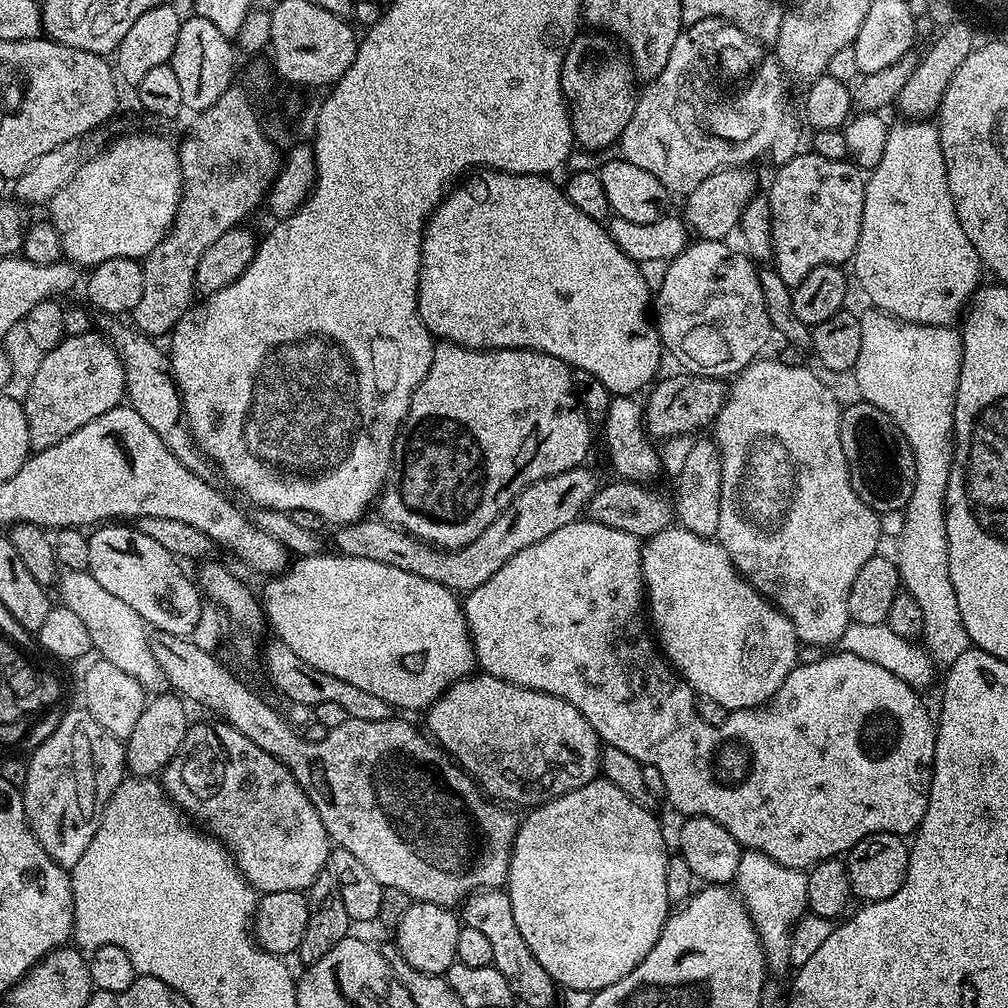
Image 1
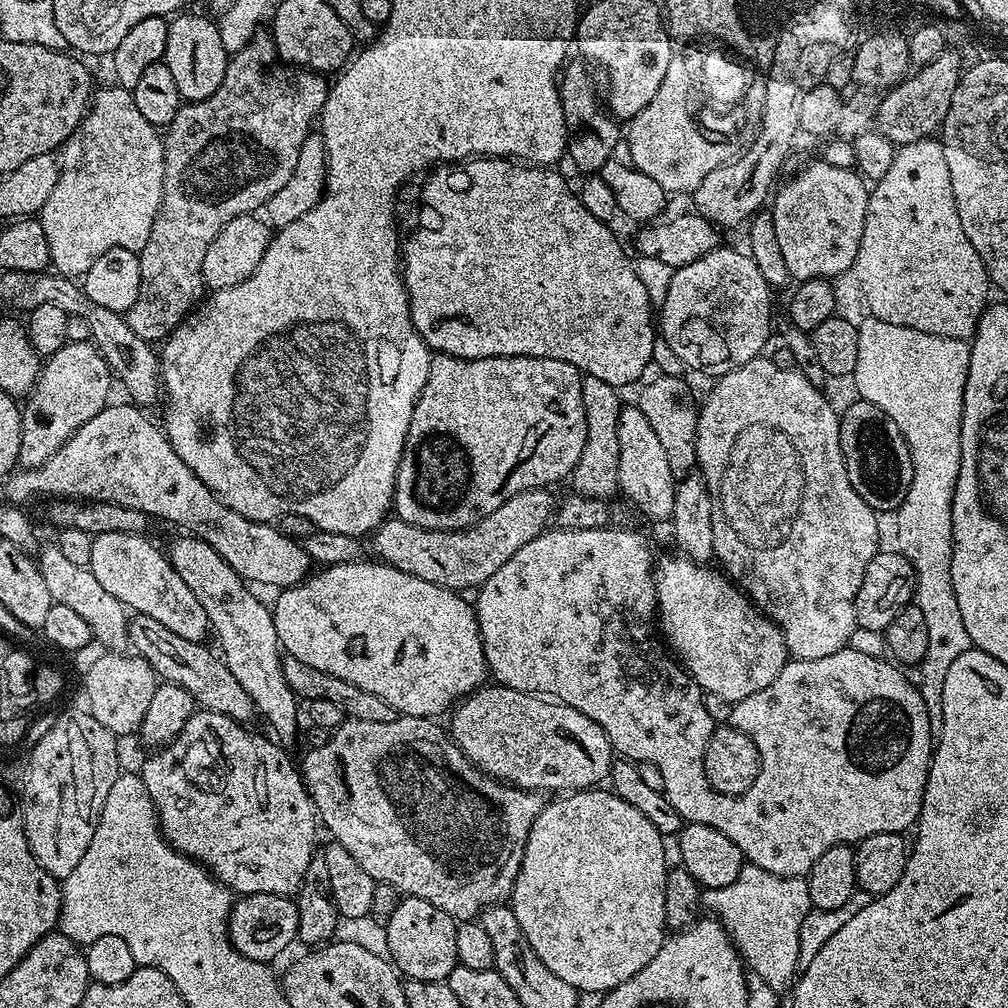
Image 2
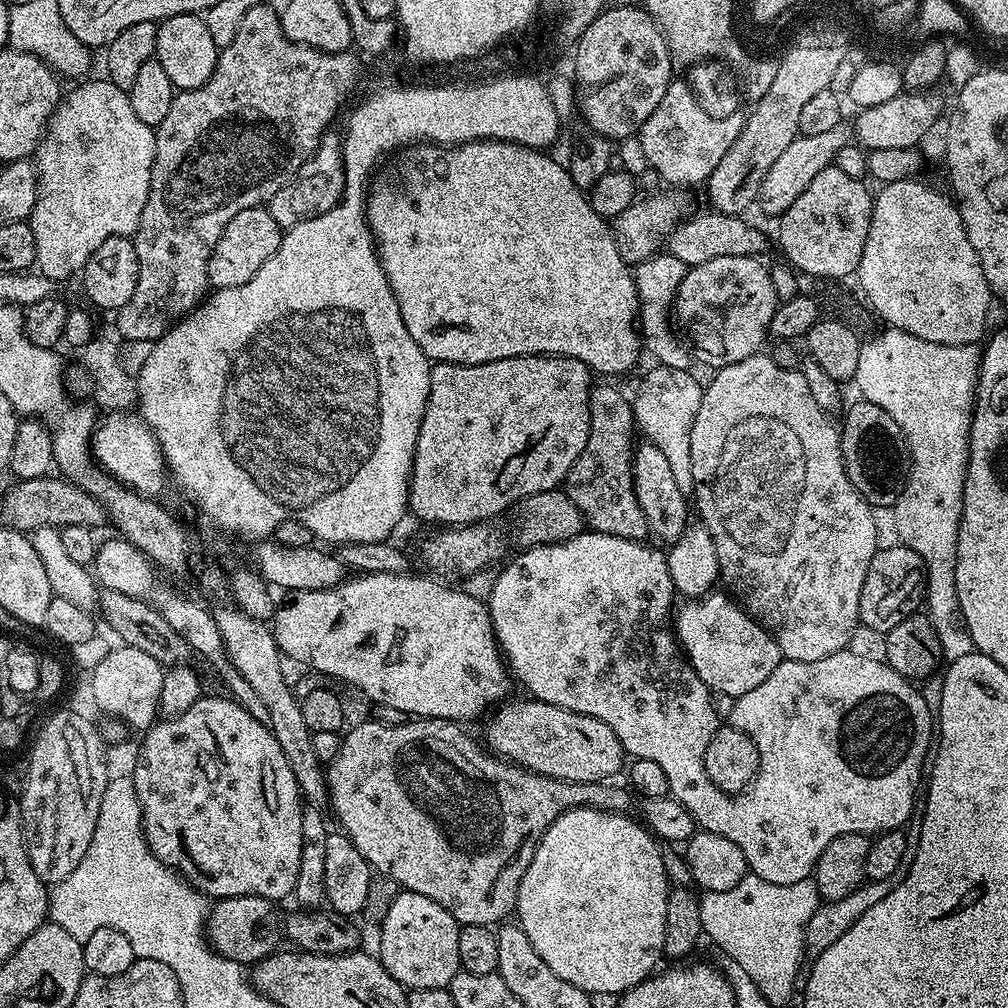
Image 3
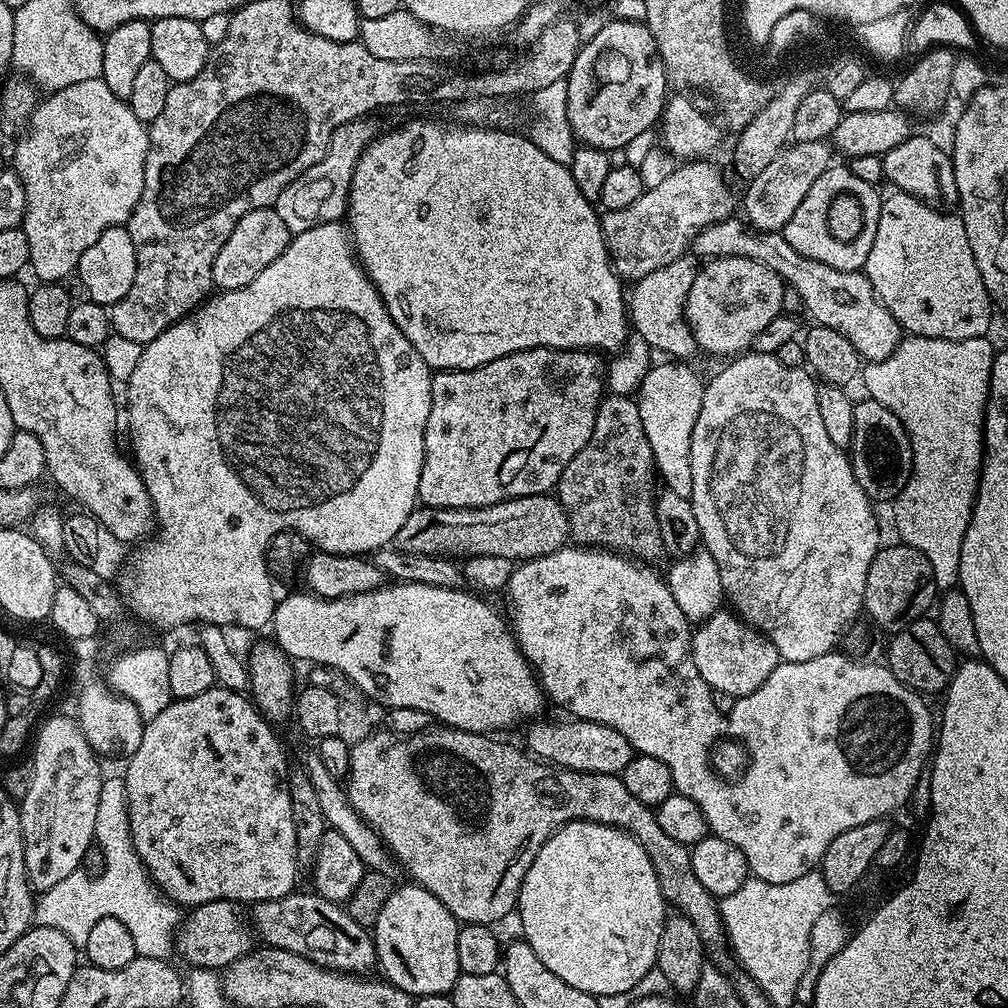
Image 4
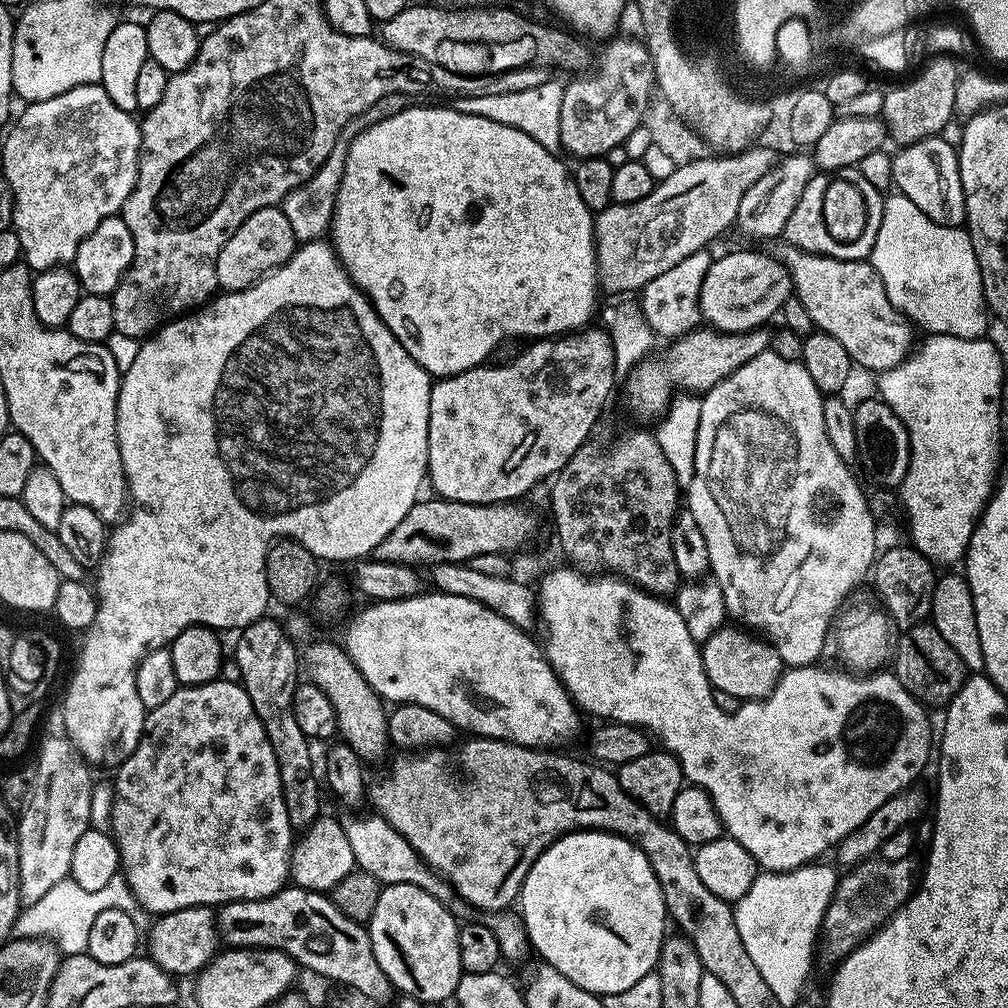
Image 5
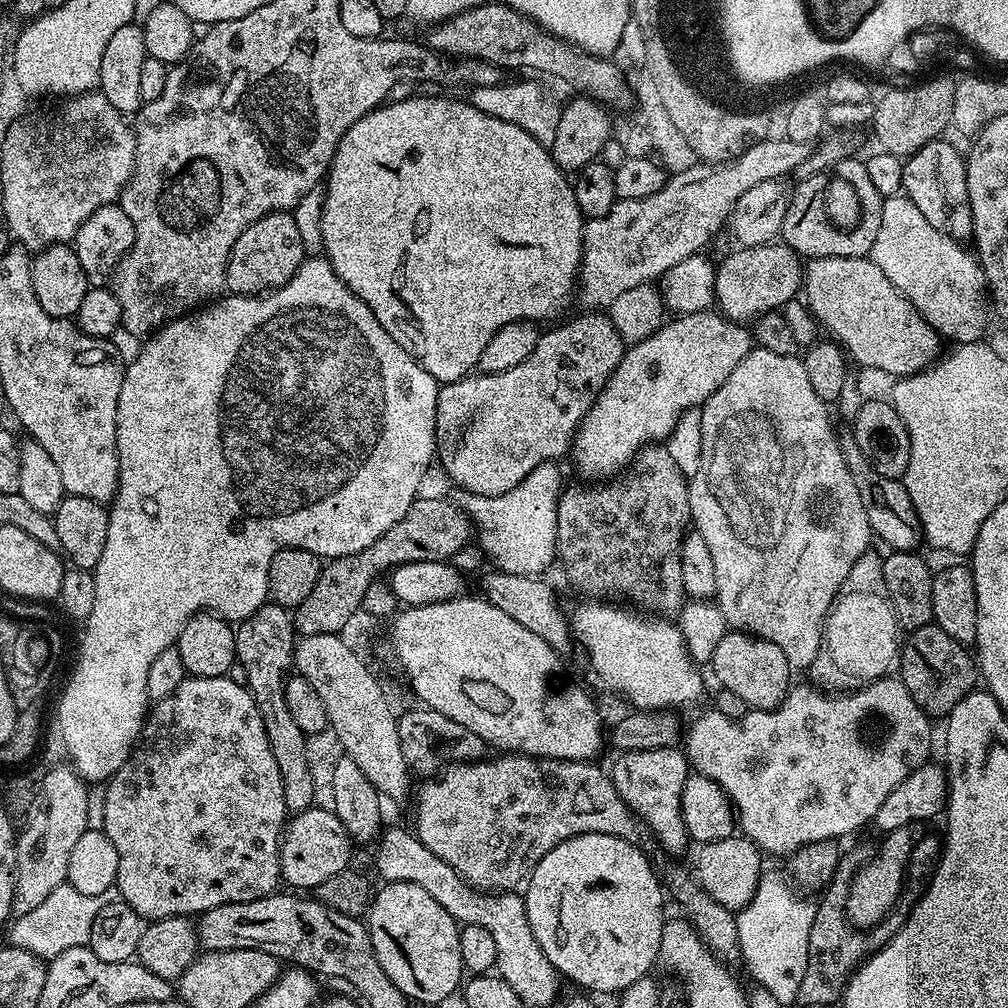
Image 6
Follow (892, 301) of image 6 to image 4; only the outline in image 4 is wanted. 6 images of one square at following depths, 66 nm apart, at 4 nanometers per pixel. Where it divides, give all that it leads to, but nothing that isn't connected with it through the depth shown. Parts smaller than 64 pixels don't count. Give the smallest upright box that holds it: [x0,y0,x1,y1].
[691,218,902,361]

